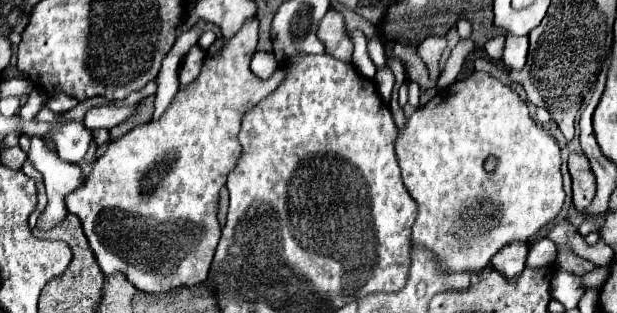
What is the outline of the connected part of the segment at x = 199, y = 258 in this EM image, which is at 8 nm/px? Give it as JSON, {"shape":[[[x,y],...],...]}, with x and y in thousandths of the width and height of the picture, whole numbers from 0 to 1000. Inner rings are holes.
{"shape":[[[407,58],[378,121],[365,128],[352,179],[332,185],[326,236],[290,288],[280,332],[258,383],[222,403],[190,454],[180,454],[170,492],[154,511],[151,543],[135,588],[105,626],[109,671],[131,703],[144,786],[167,875],[199,869],[222,927],[238,939],[326,907],[335,888],[352,773],[358,760],[358,728],[352,709],[355,607],[391,492],[391,460],[384,447],[391,377],[420,319],[436,307],[462,243],[462,230],[449,217],[436,256],[420,256],[404,224],[413,147],[417,58]]]}

